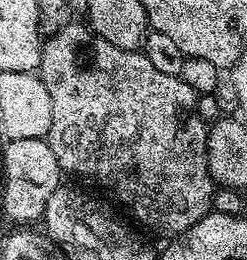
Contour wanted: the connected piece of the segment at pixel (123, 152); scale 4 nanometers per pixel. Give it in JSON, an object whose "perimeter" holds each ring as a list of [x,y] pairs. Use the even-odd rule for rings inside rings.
{"perimeter":[[[78,20],[71,21],[69,26],[65,26],[60,32],[49,35],[43,41],[42,55],[36,73],[42,79],[44,88],[48,88],[48,96],[52,96],[52,128],[48,128],[45,139],[50,143],[58,166],[67,175],[75,174],[78,178],[87,178],[88,181],[103,186],[108,193],[118,197],[119,204],[135,218],[133,221],[139,227],[147,226],[148,229],[155,230],[158,234],[170,234],[169,236],[183,234],[185,230],[192,228],[192,224],[196,224],[204,215],[213,211],[216,183],[214,177],[210,175],[208,156],[206,155],[208,126],[196,111],[197,97],[194,89],[188,84],[184,84],[182,78],[167,76],[165,72],[159,72],[146,59],[146,55],[138,50],[125,50],[116,48],[116,44],[108,44],[108,40],[104,40],[104,36],[100,36],[90,29],[89,25],[82,23],[81,26]]]}

